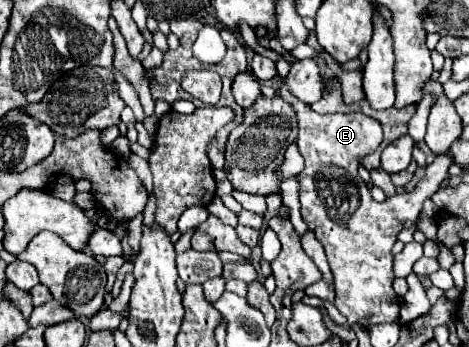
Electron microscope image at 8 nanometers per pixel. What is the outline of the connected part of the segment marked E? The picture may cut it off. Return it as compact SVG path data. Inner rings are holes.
M282 85L278 95L292 105L298 117L298 139L296 145L306 165L304 171L294 179L300 185L302 219L316 239L324 245L330 269L336 285L336 309L347 319L348 325L360 323L364 327L380 323L392 323L400 313L400 297L392 289L392 245L402 229L416 225L422 205L436 193L440 183L448 177L452 157L436 155L434 163L428 165L426 177L416 185L412 193L394 195L382 203L376 203L358 175L362 157L374 153L382 143L382 127L376 119L364 113L334 113L318 115L310 105L298 101Z

